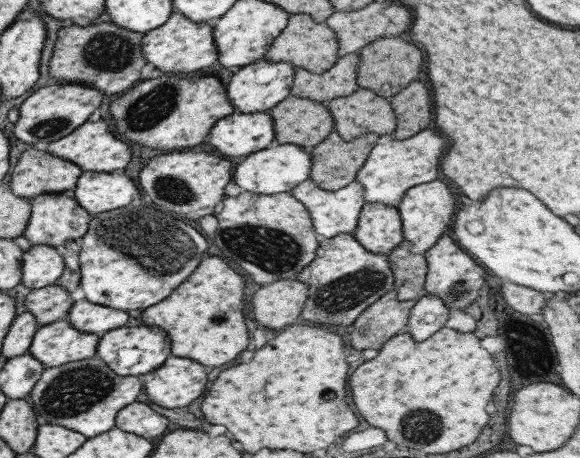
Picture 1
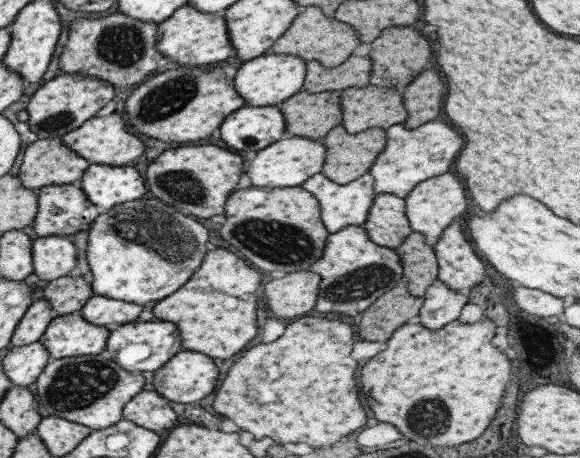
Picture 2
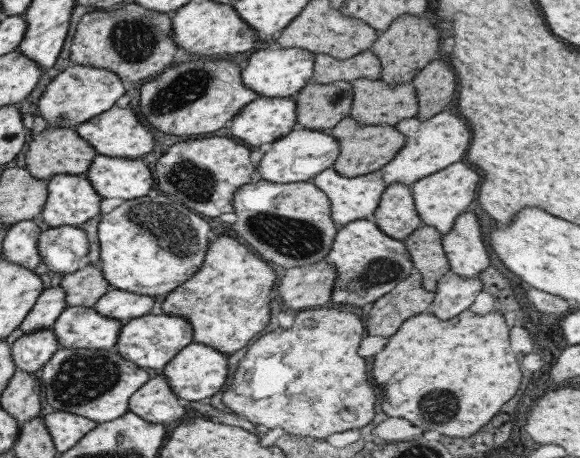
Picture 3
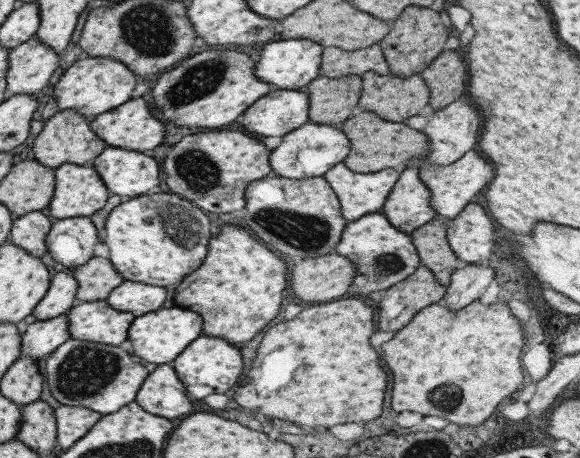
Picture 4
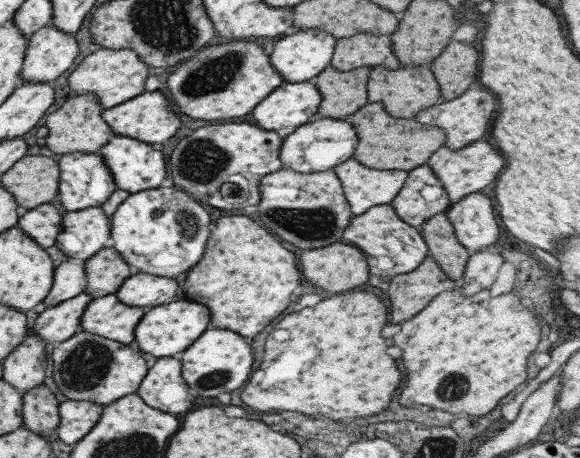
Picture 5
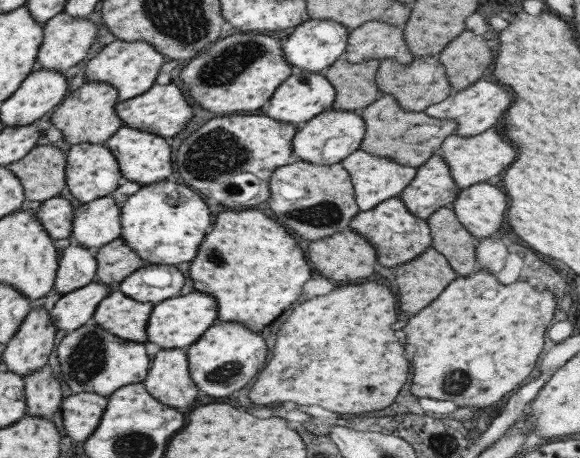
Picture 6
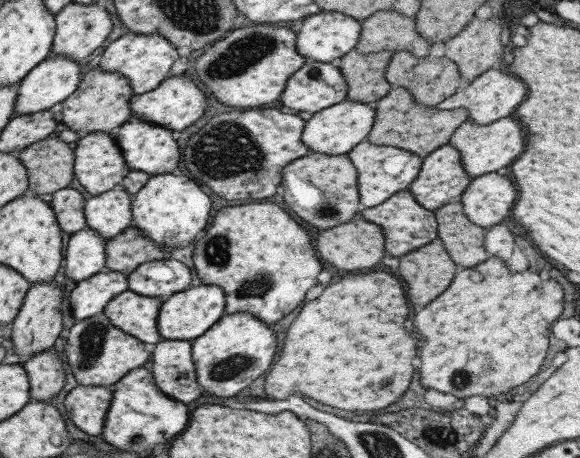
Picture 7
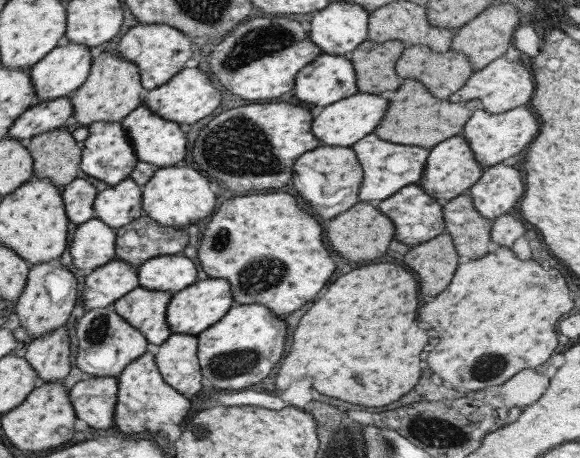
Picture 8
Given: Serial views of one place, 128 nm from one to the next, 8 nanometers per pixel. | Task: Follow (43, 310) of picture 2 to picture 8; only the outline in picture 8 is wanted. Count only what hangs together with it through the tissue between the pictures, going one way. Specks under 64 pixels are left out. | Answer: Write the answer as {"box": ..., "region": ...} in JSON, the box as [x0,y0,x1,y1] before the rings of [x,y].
{"box":[69,217,115,272],"region":[[[97,217],[78,224],[69,244],[73,266],[90,272],[115,259],[115,231]]]}

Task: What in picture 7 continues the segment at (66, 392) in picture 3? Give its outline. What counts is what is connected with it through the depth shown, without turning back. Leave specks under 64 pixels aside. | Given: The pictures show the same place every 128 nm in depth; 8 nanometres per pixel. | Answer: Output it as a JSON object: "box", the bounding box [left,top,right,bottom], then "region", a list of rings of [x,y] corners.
{"box":[63,311,150,387],"region":[[[103,311],[79,319],[79,322],[71,326],[63,349],[77,384],[87,386],[111,387],[127,371],[148,364],[150,358],[149,352],[145,351],[145,343],[111,325]]]}

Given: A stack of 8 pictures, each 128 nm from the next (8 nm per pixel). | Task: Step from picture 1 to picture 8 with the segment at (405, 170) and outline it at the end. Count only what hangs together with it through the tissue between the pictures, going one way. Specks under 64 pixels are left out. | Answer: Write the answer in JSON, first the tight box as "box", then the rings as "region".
{"box":[447,56,535,114],"region":[[[501,56],[493,59],[481,70],[472,71],[467,77],[466,84],[456,90],[452,97],[447,98],[447,100],[449,102],[454,100],[466,102],[466,100],[479,99],[481,110],[497,114],[528,104],[533,90],[535,90],[535,85],[533,85],[529,66],[523,61],[521,62],[520,59],[509,61]]]}

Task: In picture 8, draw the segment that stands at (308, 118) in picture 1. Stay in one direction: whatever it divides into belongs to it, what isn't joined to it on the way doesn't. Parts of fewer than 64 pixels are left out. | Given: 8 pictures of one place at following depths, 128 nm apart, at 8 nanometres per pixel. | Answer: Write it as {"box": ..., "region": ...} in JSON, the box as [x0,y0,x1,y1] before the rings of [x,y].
{"box":[347,39,403,95],"region":[[[395,39],[379,43],[365,40],[348,53],[347,59],[351,61],[353,71],[355,71],[357,92],[373,95],[384,95],[393,92],[403,81],[403,79],[395,73],[395,62],[397,58],[401,56],[403,49],[403,43]]]}

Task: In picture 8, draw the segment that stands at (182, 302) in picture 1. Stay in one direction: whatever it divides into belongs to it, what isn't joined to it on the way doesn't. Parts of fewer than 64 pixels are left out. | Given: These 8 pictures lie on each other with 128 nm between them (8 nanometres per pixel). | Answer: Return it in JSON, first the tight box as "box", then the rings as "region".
{"box":[196,192,335,318],"region":[[[285,192],[235,196],[219,204],[203,230],[196,254],[207,276],[229,282],[233,304],[259,303],[281,318],[309,302],[317,290],[327,284],[335,270],[333,256],[327,243],[323,242],[321,226],[313,216],[297,206],[293,196]]]}

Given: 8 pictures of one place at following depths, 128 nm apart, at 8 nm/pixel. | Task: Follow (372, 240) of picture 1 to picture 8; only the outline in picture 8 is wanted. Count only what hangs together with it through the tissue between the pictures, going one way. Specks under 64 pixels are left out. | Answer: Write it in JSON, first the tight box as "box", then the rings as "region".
{"box":[417,134,482,204],"region":[[[461,134],[446,138],[430,148],[427,161],[423,168],[422,177],[419,178],[417,185],[435,201],[443,204],[453,197],[461,194],[463,190],[469,189],[477,182],[482,174],[482,168],[475,161],[467,141]]]}

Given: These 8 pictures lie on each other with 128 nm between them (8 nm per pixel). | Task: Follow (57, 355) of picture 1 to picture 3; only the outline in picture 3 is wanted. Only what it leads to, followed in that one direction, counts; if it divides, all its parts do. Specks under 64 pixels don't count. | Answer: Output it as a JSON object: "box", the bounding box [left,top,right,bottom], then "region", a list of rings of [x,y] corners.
{"box":[51,306,122,350],"region":[[[66,306],[51,331],[61,347],[111,350],[122,325],[119,319],[99,315],[93,307]]]}

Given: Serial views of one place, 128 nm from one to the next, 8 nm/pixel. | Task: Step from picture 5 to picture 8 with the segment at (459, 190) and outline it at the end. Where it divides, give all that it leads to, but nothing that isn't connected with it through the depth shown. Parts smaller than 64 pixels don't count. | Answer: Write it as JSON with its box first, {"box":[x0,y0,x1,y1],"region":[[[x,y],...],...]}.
{"box":[460,104,539,169],"region":[[[526,104],[497,114],[487,113],[481,108],[475,110],[465,122],[460,134],[467,141],[475,161],[481,165],[482,169],[485,169],[521,153],[521,150],[533,140],[537,130],[539,130],[539,124],[533,118],[531,109]]]}

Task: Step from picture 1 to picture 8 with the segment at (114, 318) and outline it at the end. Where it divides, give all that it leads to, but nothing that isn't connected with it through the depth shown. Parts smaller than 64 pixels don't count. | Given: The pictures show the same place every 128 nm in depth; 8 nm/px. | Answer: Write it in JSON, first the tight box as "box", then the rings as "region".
{"box":[137,254,195,293],"region":[[[181,254],[159,255],[137,266],[137,283],[147,290],[176,293],[193,284],[195,278],[195,264]]]}

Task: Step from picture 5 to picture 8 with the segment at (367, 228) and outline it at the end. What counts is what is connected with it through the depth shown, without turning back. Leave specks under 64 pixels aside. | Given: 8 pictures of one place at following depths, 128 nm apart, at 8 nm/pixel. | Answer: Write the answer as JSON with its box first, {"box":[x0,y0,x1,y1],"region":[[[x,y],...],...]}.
{"box":[376,183,444,246],"region":[[[413,183],[403,186],[395,194],[376,203],[379,211],[391,219],[394,226],[393,238],[409,246],[431,240],[431,238],[444,232],[441,203],[432,199],[417,185]]]}

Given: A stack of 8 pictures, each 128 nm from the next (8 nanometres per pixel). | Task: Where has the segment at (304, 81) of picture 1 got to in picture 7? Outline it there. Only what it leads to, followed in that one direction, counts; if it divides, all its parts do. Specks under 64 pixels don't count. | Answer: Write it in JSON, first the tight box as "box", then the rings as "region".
{"box":[353,10,432,58],"region":[[[395,10],[374,12],[360,21],[361,30],[353,49],[359,53],[389,50],[407,51],[417,58],[427,56],[432,44],[415,31],[413,20]]]}

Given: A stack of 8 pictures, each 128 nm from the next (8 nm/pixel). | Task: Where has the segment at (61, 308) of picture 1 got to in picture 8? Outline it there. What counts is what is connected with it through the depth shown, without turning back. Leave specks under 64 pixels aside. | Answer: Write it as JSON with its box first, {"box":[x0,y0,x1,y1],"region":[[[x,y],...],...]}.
{"box":[115,216,193,266],"region":[[[141,216],[115,231],[115,258],[138,266],[148,258],[180,254],[193,229],[175,230]]]}

